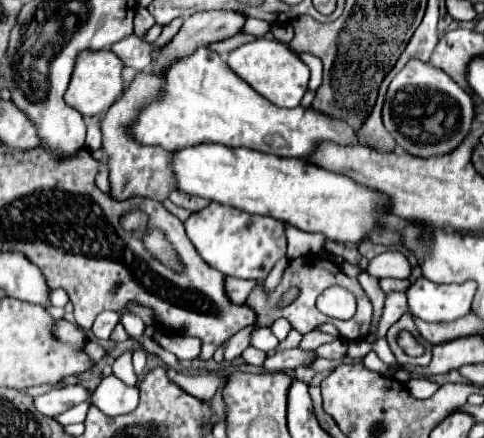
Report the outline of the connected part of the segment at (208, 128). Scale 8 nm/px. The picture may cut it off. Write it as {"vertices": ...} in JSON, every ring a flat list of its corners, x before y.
{"vertices":[[198,48,192,56,174,62,166,70,166,94,160,102,140,112,132,134,142,144,164,146,170,152,200,144,224,144,232,148,250,148,276,156,306,158,322,142,358,144,360,134,340,118,332,118,314,108,296,106,284,110,252,90,228,64,212,50]]}

